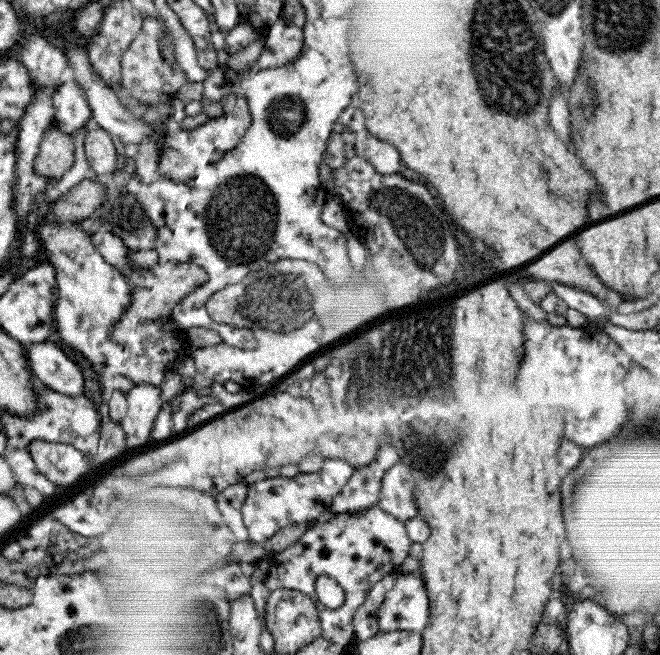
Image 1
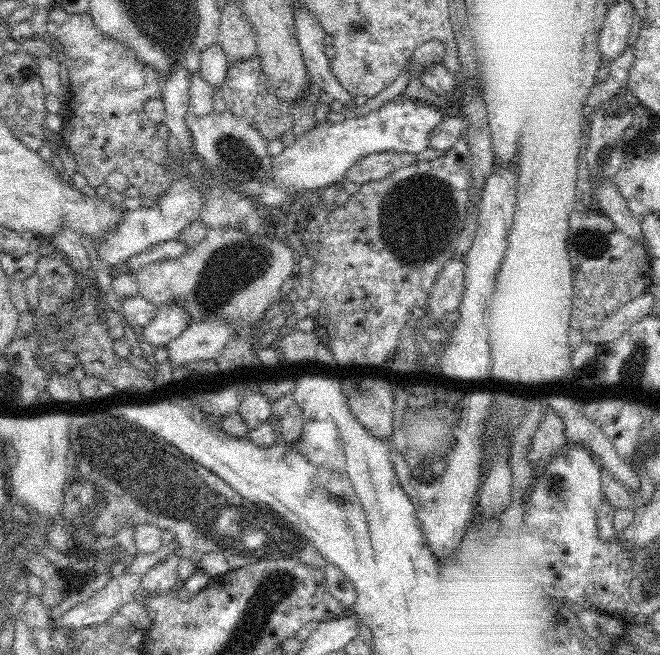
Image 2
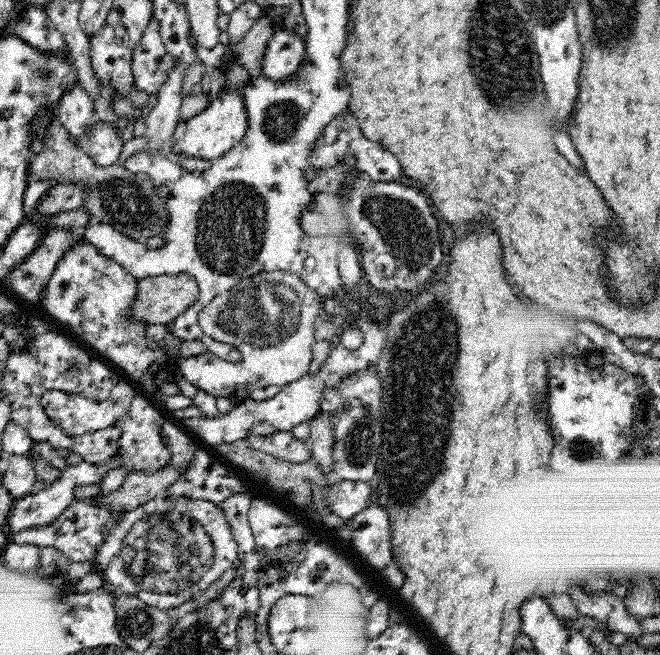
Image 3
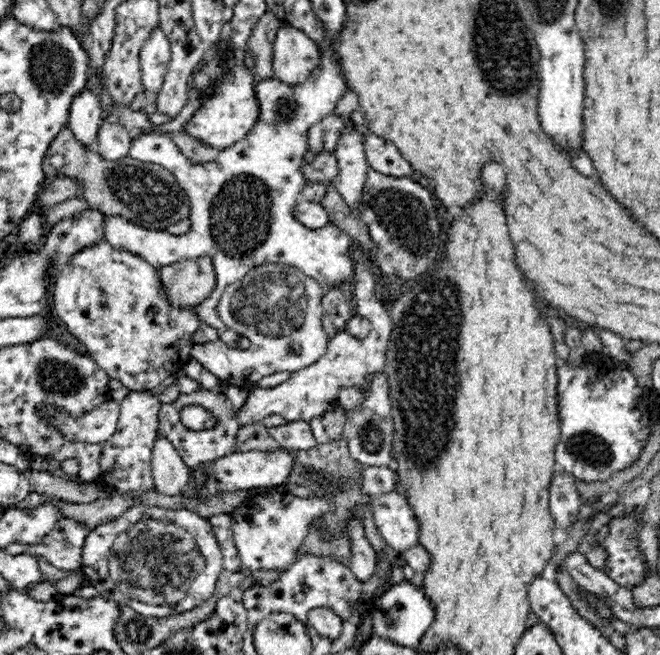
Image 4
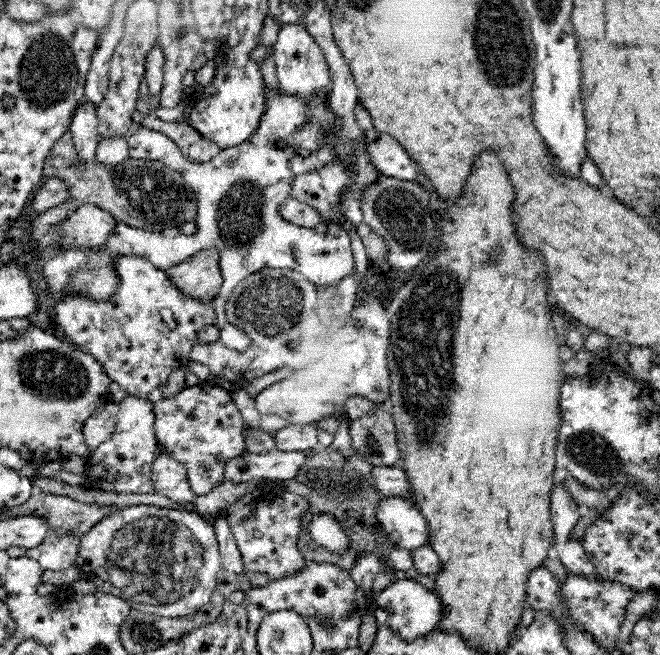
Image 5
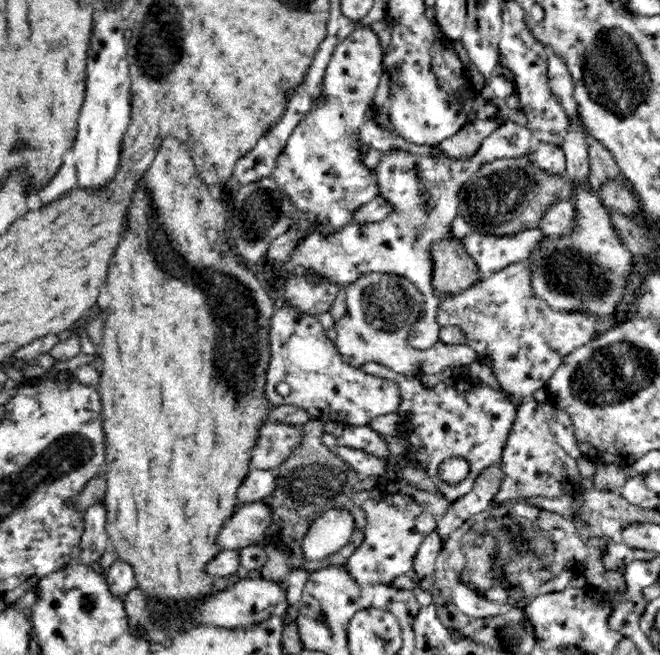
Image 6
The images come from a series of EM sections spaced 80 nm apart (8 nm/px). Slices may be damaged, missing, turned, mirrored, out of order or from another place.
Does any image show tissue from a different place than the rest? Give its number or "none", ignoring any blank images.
2

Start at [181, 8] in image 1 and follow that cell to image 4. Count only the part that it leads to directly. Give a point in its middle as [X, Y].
[207, 6]

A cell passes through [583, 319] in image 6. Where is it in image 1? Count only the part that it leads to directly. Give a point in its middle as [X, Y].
[92, 295]

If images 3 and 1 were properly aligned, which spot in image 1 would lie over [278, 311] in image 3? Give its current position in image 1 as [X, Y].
[291, 301]

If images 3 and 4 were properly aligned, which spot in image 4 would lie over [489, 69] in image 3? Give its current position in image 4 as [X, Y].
[492, 66]

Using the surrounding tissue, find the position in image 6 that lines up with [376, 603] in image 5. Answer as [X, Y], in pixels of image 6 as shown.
[283, 603]

